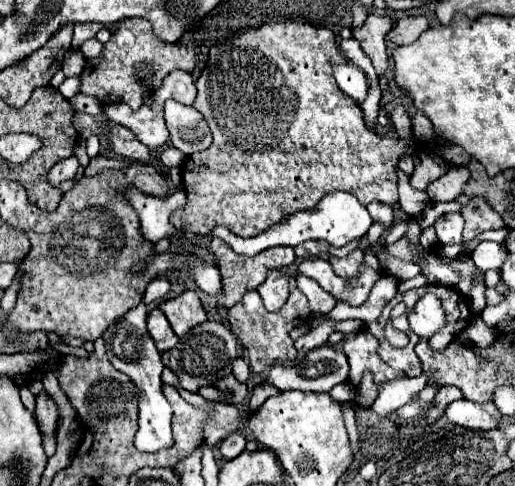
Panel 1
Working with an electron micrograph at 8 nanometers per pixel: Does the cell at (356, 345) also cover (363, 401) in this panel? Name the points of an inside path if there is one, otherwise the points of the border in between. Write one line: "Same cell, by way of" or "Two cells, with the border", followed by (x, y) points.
Two cells, with the border (357, 388), (360, 386), (360, 383), (362, 382), (364, 375), (367, 372), (370, 372), (373, 377), (374, 385), (378, 389)

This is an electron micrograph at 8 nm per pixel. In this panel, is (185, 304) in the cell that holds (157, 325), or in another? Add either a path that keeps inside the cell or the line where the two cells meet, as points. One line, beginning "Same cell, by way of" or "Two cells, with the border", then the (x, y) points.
Two cells, with the border (159, 308), (166, 315), (174, 333), (179, 338)

